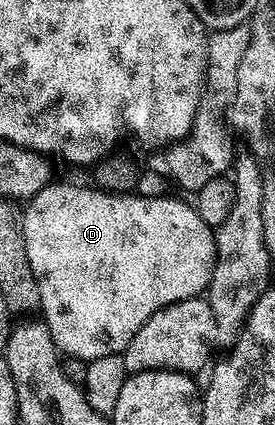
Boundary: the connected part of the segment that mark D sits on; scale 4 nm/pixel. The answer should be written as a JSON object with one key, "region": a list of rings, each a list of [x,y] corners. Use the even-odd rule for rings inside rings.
{"region":[[[51,183],[44,186],[36,196],[29,198],[28,207],[23,208],[22,218],[24,219],[24,247],[28,255],[28,263],[40,287],[41,320],[45,321],[47,327],[50,328],[50,337],[54,340],[54,346],[67,358],[75,357],[89,363],[100,359],[101,356],[116,356],[125,353],[128,343],[132,343],[132,335],[136,335],[136,331],[140,331],[140,327],[144,327],[144,323],[148,323],[148,319],[156,311],[177,301],[186,301],[190,297],[205,294],[212,279],[216,247],[214,246],[215,230],[200,219],[198,210],[189,200],[188,202],[177,201],[171,195],[144,198],[137,195],[107,194],[89,184],[86,185]]]}

